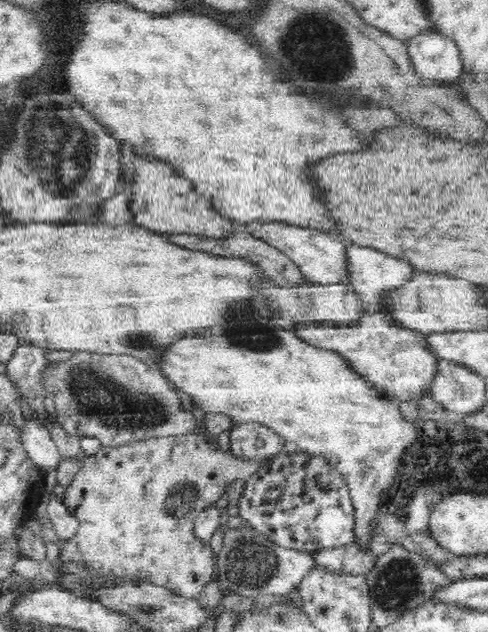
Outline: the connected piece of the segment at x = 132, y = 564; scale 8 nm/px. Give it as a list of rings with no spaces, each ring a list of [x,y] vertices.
[[[204,433],[199,434],[183,434],[179,436],[167,436],[161,438],[150,438],[147,440],[136,440],[127,444],[122,444],[116,447],[101,447],[99,452],[96,452],[93,456],[88,456],[85,463],[77,470],[71,484],[65,488],[63,503],[69,507],[69,512],[73,513],[75,517],[79,519],[80,526],[78,532],[73,538],[66,541],[66,544],[61,546],[59,552],[59,563],[53,562],[53,566],[59,567],[62,563],[74,563],[83,561],[87,563],[87,567],[97,571],[103,578],[115,578],[124,579],[131,582],[145,582],[153,584],[155,586],[167,587],[175,594],[183,596],[185,598],[192,598],[193,600],[199,599],[203,588],[209,581],[215,578],[215,566],[217,562],[217,556],[214,555],[213,550],[209,549],[209,544],[201,541],[196,536],[195,520],[197,515],[209,505],[216,503],[219,498],[223,497],[223,494],[229,490],[229,486],[237,480],[247,480],[251,476],[257,474],[263,467],[265,462],[269,462],[271,457],[263,457],[262,459],[245,459],[245,457],[239,457],[223,452],[223,458],[221,460],[221,450],[217,448],[213,440]]]

